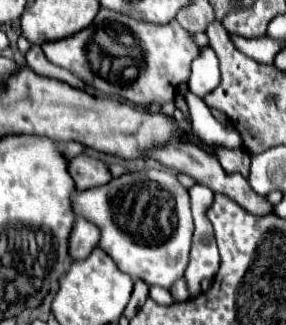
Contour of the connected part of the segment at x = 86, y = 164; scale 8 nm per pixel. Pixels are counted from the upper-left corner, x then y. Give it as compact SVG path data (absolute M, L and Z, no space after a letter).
M86 155L74 157L74 159L68 163L68 171L70 171L70 175L72 175L78 191L104 185L106 181L112 179L106 163L102 163L100 159L86 157Z

